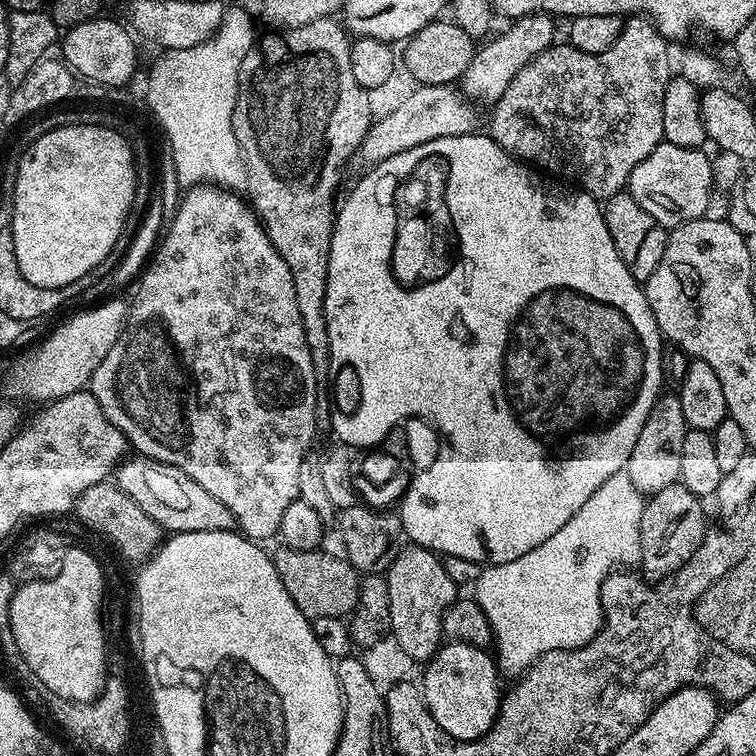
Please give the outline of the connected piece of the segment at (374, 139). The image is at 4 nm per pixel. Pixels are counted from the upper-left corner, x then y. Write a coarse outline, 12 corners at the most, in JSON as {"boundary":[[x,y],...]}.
{"boundary":[[425,84],[373,123],[359,159],[374,165],[477,131],[455,87]]}

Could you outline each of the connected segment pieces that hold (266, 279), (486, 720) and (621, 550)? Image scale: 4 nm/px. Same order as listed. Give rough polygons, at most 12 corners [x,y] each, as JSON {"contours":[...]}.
{"contours":[[[189,187],[90,390],[253,542],[313,451],[294,278]],[[448,642],[427,661],[424,705],[456,740],[494,726],[498,664]],[[627,470],[474,599],[519,677],[602,627],[602,582],[640,554]]]}

